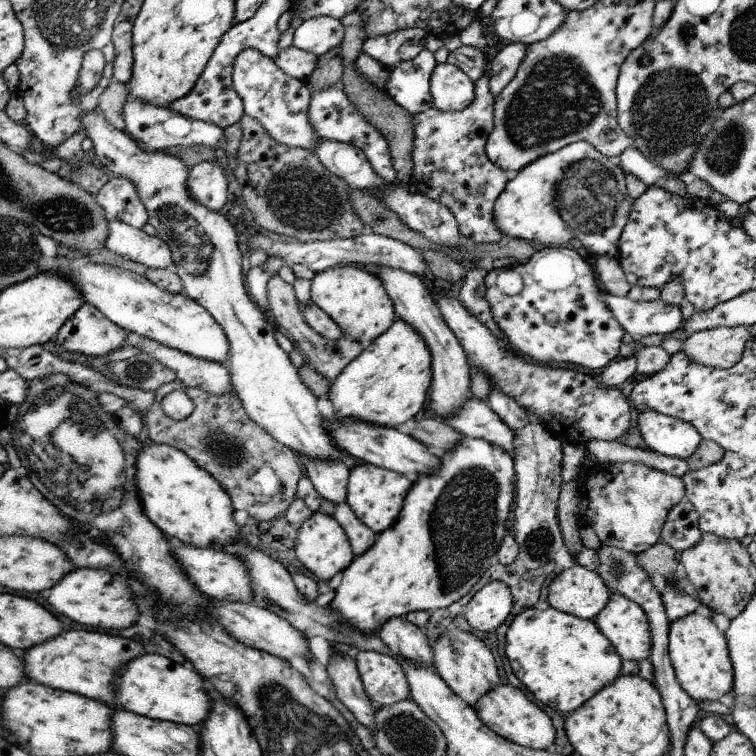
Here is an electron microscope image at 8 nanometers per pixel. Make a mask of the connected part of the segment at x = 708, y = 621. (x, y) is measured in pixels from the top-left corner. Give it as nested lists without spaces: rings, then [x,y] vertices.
[[[704,609],[671,622],[668,638],[668,656],[676,680],[692,700],[697,703],[705,700],[718,701],[733,690],[734,670],[725,632],[716,627],[711,615]]]

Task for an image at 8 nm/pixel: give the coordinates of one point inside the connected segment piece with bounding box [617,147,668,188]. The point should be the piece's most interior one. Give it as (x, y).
(632, 161)

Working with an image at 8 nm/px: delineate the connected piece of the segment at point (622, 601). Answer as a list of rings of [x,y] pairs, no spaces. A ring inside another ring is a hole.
[[[612,592],[608,604],[596,616],[594,622],[600,632],[604,634],[604,637],[618,652],[622,661],[640,662],[640,660],[650,658],[653,646],[652,632],[644,610],[636,602],[630,601],[622,594]]]

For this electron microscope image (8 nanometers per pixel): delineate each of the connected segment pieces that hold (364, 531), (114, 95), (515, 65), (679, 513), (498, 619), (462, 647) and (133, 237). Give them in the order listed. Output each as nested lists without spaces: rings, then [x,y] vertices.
[[[340,502],[335,507],[336,511],[333,518],[346,532],[354,556],[362,556],[366,550],[372,548],[376,543],[378,535],[358,520],[356,514],[352,512],[352,508],[346,502]]]
[[[112,78],[107,91],[100,96],[98,109],[114,128],[125,131],[126,122],[122,116],[122,108],[129,98],[128,84],[120,83]]]
[[[512,43],[494,56],[494,60],[488,66],[490,92],[494,97],[512,81],[527,50],[527,46],[523,43]]]
[[[684,498],[668,512],[666,522],[662,526],[660,542],[664,542],[680,554],[701,540],[698,528],[698,514],[690,500]]]
[[[491,581],[472,596],[461,614],[472,628],[490,632],[509,619],[513,605],[510,588],[504,582]]]
[[[451,626],[431,648],[436,674],[470,708],[476,708],[476,702],[480,700],[480,696],[484,698],[486,692],[492,692],[492,688],[500,686],[500,678],[492,652],[480,638],[476,638],[470,632]]]
[[[118,218],[107,219],[106,224],[108,224],[108,236],[106,236],[104,247],[110,252],[118,254],[124,259],[144,264],[144,266],[147,266],[148,268],[171,268],[171,265],[173,264],[172,254],[166,242],[163,242],[156,236],[148,236],[142,229],[133,228],[132,226],[121,222]]]

